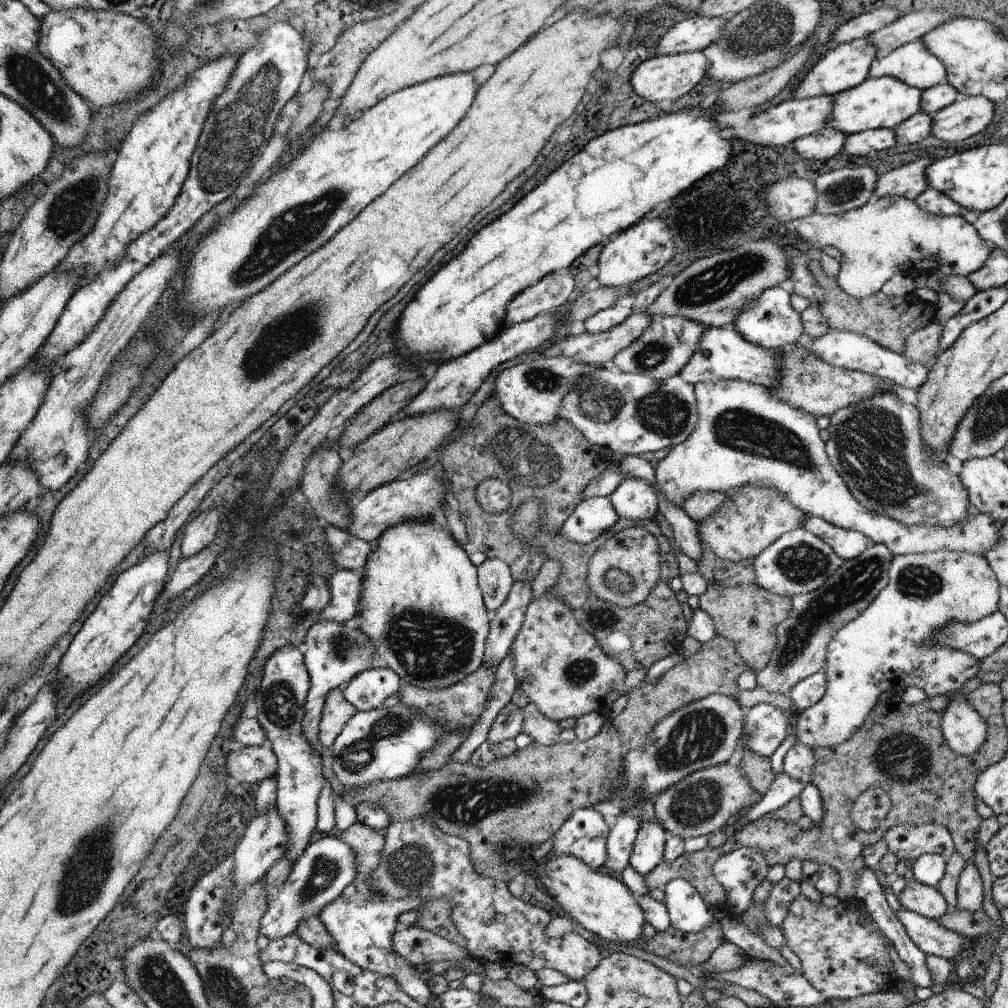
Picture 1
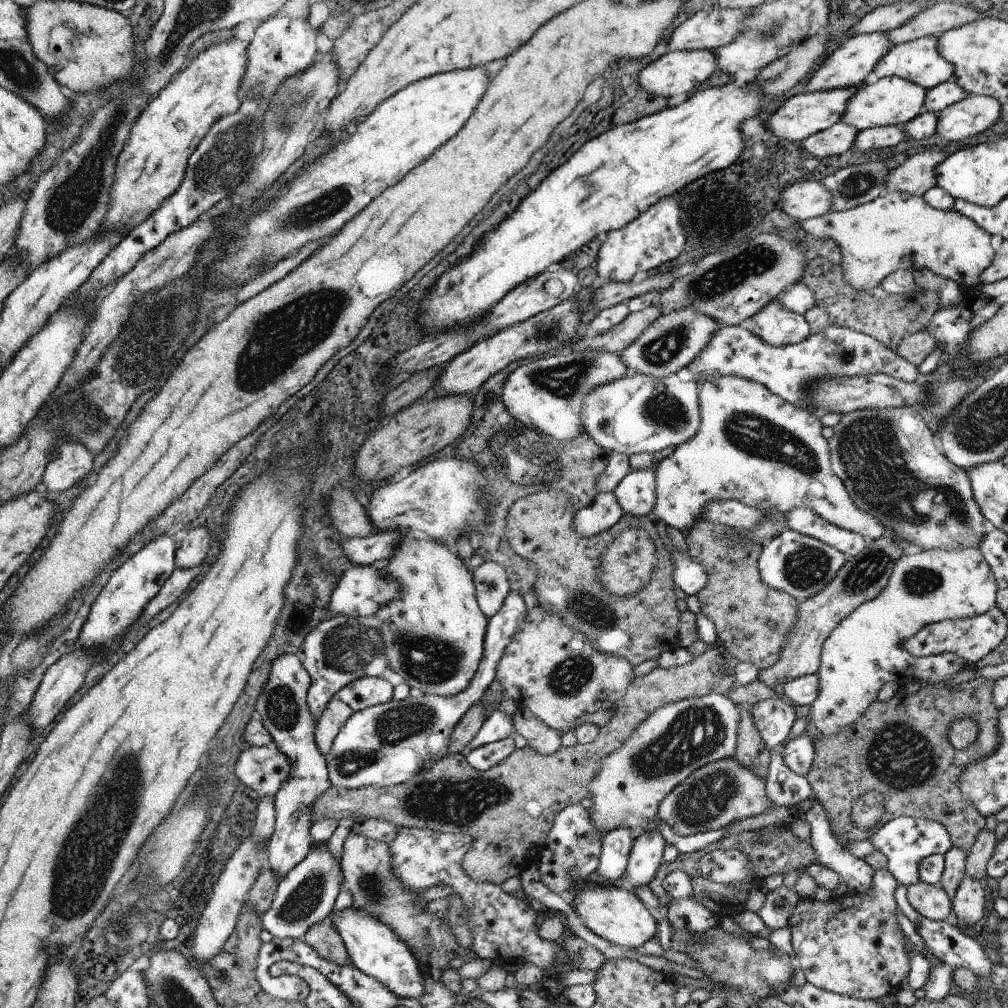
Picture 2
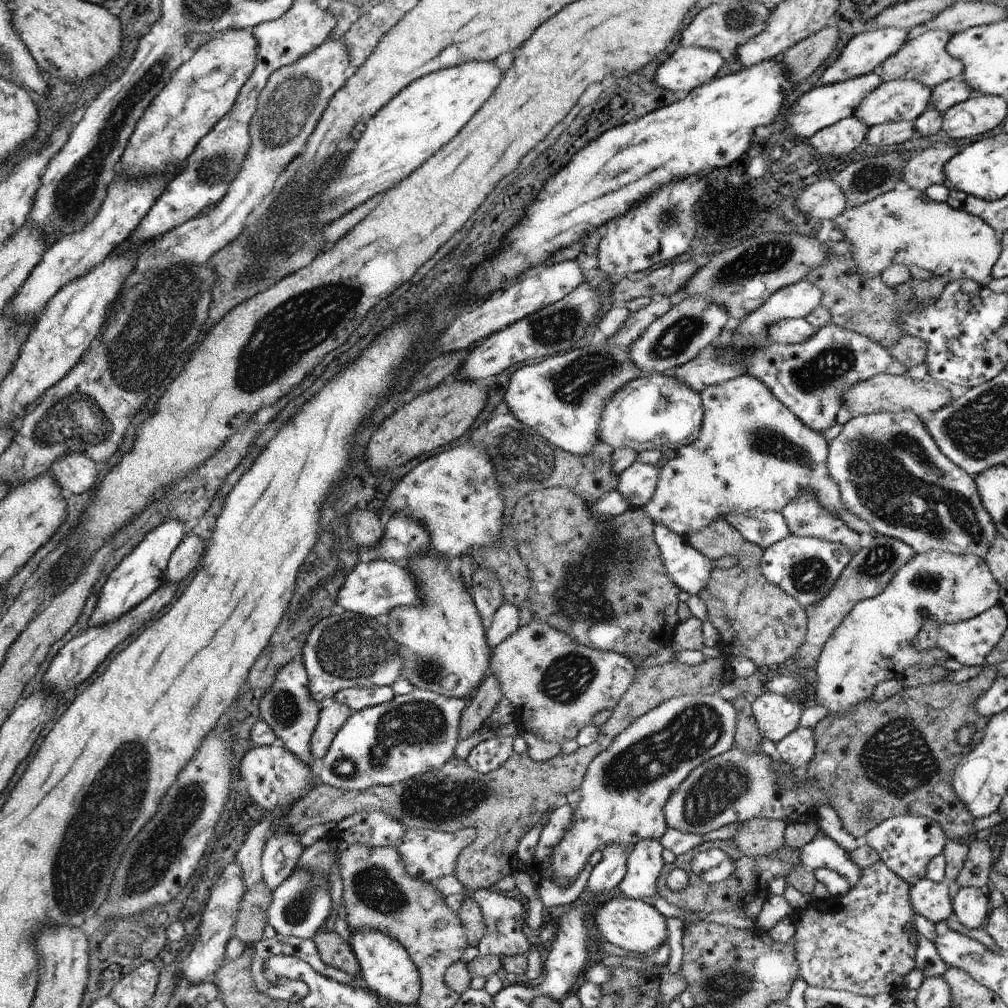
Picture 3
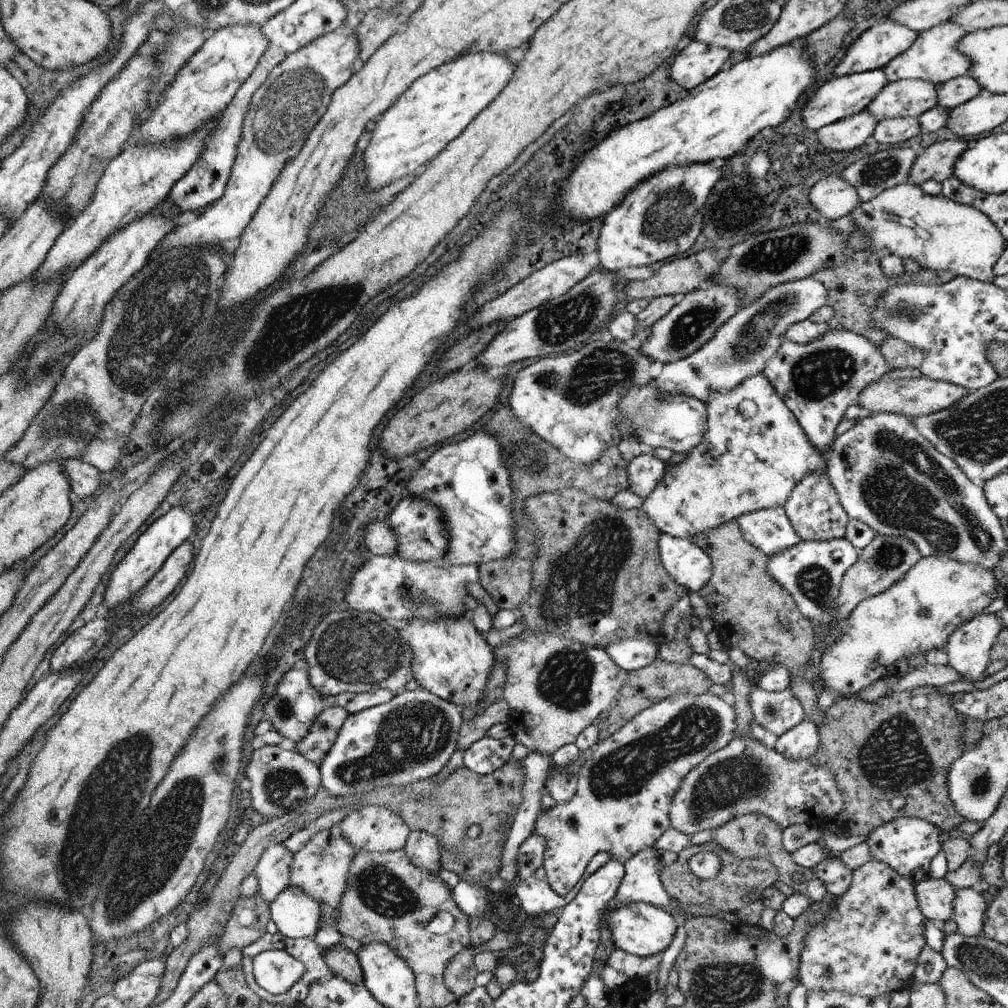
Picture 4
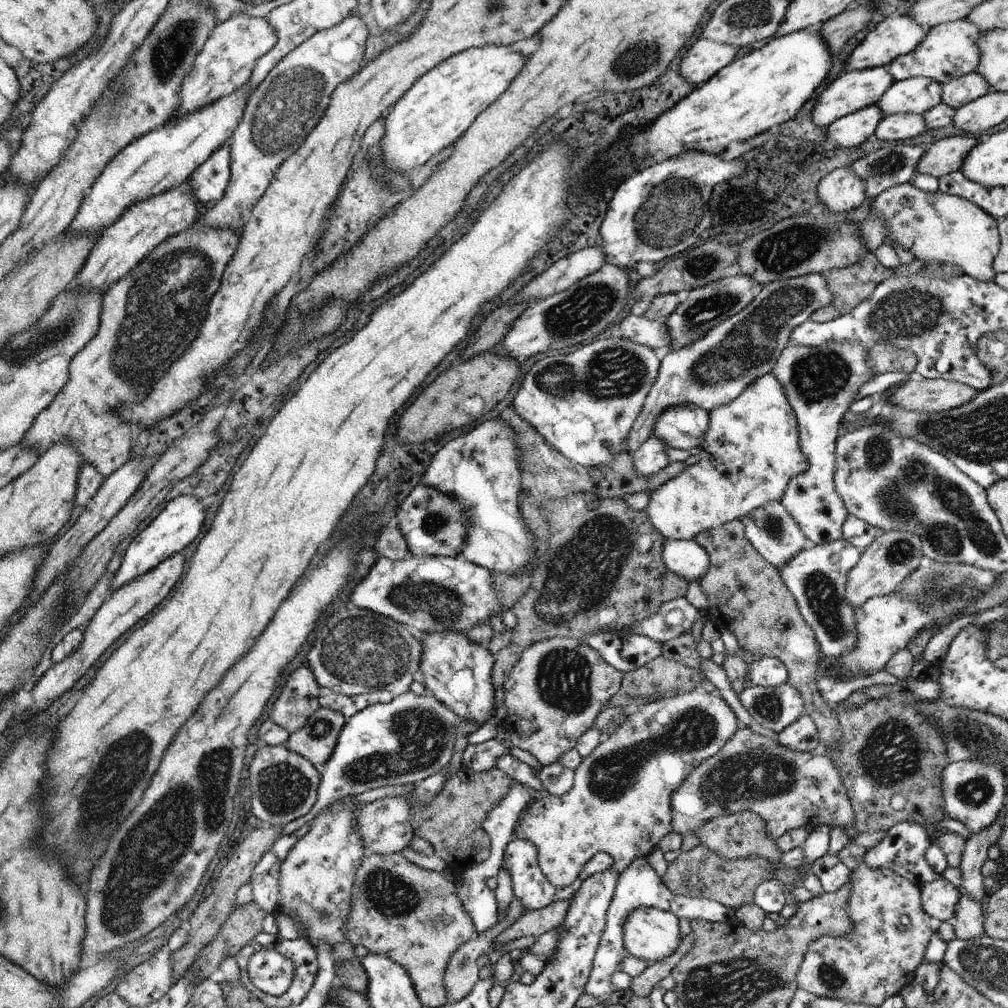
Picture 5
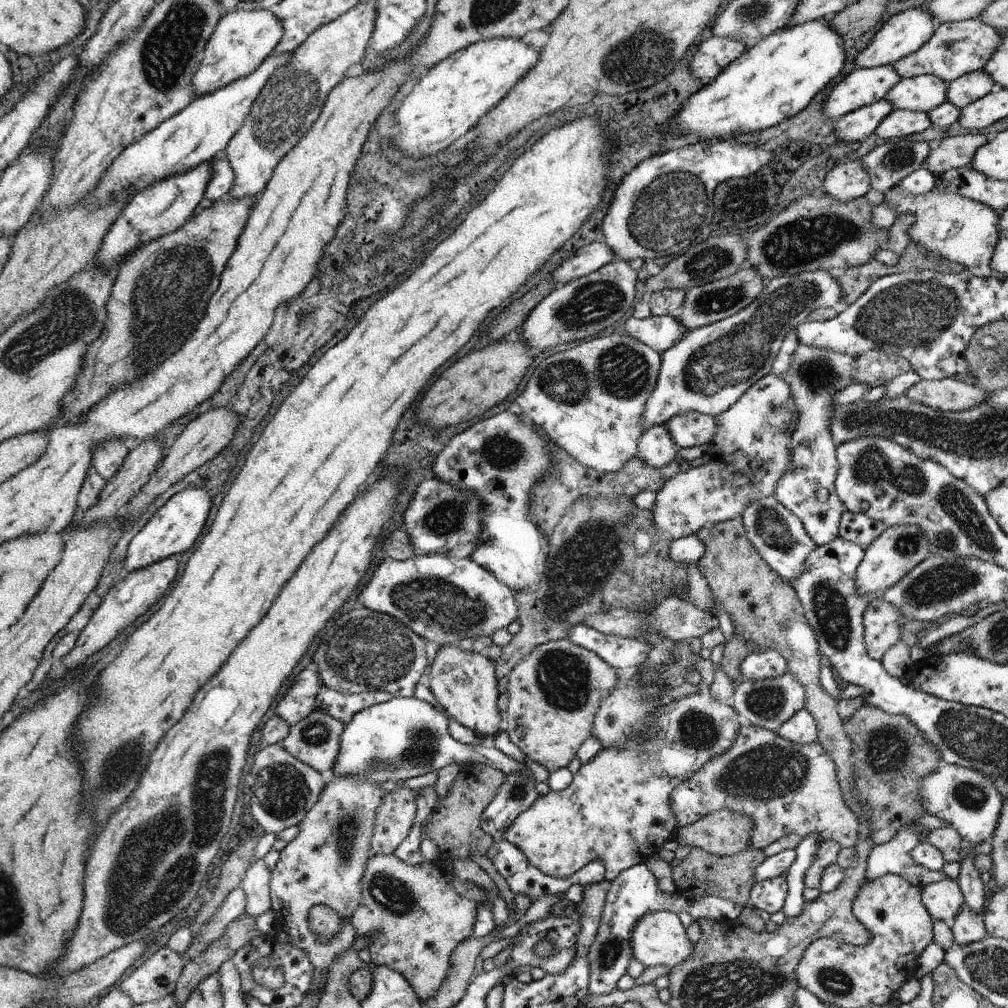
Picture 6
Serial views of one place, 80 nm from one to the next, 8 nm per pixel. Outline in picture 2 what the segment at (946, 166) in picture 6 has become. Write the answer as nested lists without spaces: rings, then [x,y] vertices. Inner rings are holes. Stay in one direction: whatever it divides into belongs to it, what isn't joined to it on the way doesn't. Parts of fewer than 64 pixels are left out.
[[[930,148],[921,154],[914,154],[886,178],[887,190],[900,190],[914,196],[923,196],[936,186],[936,166],[950,156],[939,148]]]

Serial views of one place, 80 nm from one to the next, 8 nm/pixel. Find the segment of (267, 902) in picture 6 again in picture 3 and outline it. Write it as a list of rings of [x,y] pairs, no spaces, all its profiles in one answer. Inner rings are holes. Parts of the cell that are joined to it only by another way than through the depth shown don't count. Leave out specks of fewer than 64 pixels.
[[[278,828],[278,832],[269,838],[260,858],[262,881],[270,892],[283,885],[295,872],[299,859],[303,857],[304,846],[300,835]]]

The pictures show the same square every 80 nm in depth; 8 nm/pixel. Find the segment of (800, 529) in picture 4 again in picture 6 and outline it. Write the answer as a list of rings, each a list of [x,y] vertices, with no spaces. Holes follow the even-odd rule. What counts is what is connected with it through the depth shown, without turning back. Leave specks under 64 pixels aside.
[[[800,345],[785,380],[791,386],[794,396],[792,407],[800,412],[800,420],[790,444],[791,468],[779,481],[773,496],[803,523],[816,547],[829,544],[839,536],[839,525],[845,512],[844,504],[835,490],[839,465],[830,418],[834,406],[838,406],[832,404],[834,394],[854,384],[852,370],[856,370],[856,360],[850,354]]]

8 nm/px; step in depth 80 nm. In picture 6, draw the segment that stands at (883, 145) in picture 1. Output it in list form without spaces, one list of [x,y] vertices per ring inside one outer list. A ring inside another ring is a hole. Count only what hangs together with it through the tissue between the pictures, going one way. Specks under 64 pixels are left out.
[[[899,109],[888,114],[876,128],[875,135],[884,142],[893,141],[903,136],[920,134],[932,127],[930,116],[926,112],[913,112]]]

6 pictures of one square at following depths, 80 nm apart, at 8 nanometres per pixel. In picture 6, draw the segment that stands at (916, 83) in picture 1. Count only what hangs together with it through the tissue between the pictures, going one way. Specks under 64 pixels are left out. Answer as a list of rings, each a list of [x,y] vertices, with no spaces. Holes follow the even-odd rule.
[[[980,18],[938,23],[932,38],[913,54],[900,58],[894,63],[894,70],[902,79],[930,74],[944,80],[946,85],[950,85],[964,74],[968,75],[970,72],[983,70],[986,62],[998,50],[1002,42],[1002,34],[1004,31],[984,24]]]

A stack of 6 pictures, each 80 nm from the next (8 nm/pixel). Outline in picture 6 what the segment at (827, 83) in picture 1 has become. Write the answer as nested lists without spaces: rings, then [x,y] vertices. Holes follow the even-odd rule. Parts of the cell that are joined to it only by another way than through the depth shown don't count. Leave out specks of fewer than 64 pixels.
[[[910,8],[886,18],[885,25],[876,32],[870,45],[856,56],[856,67],[873,68],[896,63],[900,58],[909,56],[924,46],[932,38],[932,34],[935,34],[937,25],[936,18],[923,8]]]

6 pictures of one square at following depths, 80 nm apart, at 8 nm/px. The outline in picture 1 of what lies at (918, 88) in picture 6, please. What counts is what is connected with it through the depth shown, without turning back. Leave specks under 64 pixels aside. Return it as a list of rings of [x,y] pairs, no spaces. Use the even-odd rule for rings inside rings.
[[[891,76],[866,79],[858,86],[833,96],[836,103],[826,121],[827,129],[838,129],[845,135],[872,129],[894,129],[919,111],[922,91]]]

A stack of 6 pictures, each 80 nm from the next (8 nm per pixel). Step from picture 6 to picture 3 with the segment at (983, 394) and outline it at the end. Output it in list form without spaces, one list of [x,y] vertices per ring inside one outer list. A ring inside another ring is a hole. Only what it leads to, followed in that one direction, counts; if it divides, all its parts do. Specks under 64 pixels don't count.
[[[878,374],[864,382],[850,386],[844,396],[842,404],[851,410],[855,416],[878,412],[912,412],[920,416],[925,412],[938,411],[948,406],[952,399],[951,391],[941,384],[926,382],[926,380],[912,379],[906,375]]]

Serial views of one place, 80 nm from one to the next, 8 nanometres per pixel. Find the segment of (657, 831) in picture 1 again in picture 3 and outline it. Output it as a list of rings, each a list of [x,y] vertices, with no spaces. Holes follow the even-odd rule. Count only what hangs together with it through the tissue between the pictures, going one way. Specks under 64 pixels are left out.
[[[640,840],[627,856],[627,875],[620,884],[620,895],[632,900],[650,901],[654,896],[660,896],[659,876],[665,866],[662,858],[662,844],[659,840]]]

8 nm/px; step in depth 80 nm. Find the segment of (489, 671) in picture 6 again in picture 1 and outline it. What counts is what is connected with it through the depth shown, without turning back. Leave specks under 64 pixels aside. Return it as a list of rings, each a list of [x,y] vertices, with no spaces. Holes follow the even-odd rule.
[[[434,520],[402,522],[400,526],[392,526],[382,537],[377,539],[374,544],[375,549],[372,550],[371,560],[367,562],[363,570],[365,572],[363,609],[360,610],[359,616],[364,619],[364,622],[360,628],[375,644],[377,655],[380,656],[383,663],[382,666],[398,675],[402,682],[412,684],[422,690],[444,690],[448,686],[458,685],[466,680],[472,672],[476,672],[482,665],[482,656],[485,656],[484,642],[487,642],[488,630],[491,630],[488,614],[486,614],[486,604],[483,602],[483,594],[479,588],[479,578],[476,578],[476,566],[470,562],[468,554],[464,552],[465,549],[456,540],[448,538],[448,534],[444,532],[445,529]]]

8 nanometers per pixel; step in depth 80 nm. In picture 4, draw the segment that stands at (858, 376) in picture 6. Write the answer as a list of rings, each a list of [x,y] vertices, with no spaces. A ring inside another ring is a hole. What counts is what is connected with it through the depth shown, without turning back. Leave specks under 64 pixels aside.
[[[882,337],[880,343],[880,354],[886,358],[891,369],[918,368],[922,365],[924,355],[914,345],[893,337]]]

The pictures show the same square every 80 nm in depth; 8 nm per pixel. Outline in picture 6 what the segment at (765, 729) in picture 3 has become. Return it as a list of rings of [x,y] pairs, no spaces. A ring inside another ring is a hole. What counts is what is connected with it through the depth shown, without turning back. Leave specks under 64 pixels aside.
[[[788,671],[776,679],[741,680],[731,698],[734,699],[733,706],[740,712],[747,724],[777,733],[786,722],[805,708],[806,688],[802,687]]]

